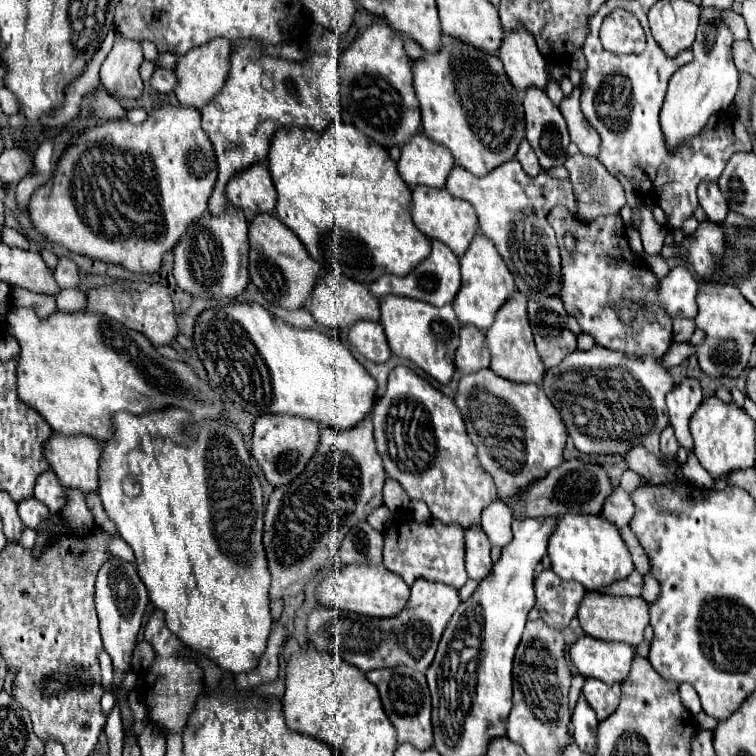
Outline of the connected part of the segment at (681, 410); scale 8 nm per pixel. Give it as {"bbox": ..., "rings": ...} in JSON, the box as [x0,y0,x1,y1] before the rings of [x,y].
{"bbox":[667,376,703,452],"rings":[[[685,376],[675,388],[667,394],[667,408],[669,408],[669,422],[675,428],[675,436],[679,444],[691,452],[691,430],[689,430],[689,418],[697,410],[697,406],[703,400],[703,390],[697,378]]]}

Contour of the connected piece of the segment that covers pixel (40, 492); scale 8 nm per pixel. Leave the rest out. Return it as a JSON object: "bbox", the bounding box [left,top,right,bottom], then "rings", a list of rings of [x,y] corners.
{"bbox":[35,470,63,512],"rings":[[[45,470],[35,482],[35,498],[41,500],[51,512],[59,512],[63,506],[63,490],[53,470]]]}

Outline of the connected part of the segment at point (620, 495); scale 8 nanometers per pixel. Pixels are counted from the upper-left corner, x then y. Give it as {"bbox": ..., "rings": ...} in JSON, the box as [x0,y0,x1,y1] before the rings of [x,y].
{"bbox":[601,486,635,528],"rings":[[[615,486],[615,492],[611,492],[611,496],[607,496],[607,502],[603,502],[601,514],[609,522],[621,528],[629,524],[629,520],[633,518],[633,512],[635,512],[635,506],[633,506],[631,496],[621,486]]]}

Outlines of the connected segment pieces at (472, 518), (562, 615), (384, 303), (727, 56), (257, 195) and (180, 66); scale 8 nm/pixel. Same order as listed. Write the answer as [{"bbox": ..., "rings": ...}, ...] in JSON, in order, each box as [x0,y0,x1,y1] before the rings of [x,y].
[{"bbox":[371,366,497,528],"rings":[[[395,366],[391,370],[385,394],[373,404],[371,420],[387,474],[403,486],[411,500],[423,500],[431,516],[467,528],[477,524],[483,508],[497,500],[497,488],[477,460],[477,448],[467,438],[455,402],[411,368]]]},{"bbox":[535,570,585,630],"rings":[[[543,570],[537,578],[535,578],[535,608],[541,612],[541,618],[551,626],[551,628],[559,628],[565,630],[571,622],[571,618],[577,614],[577,608],[585,596],[585,588],[577,582],[565,582],[561,580],[553,570]]]},{"bbox":[379,296,459,384],"rings":[[[383,296],[379,300],[381,306],[381,326],[385,328],[385,336],[389,348],[395,356],[411,360],[419,368],[423,368],[429,376],[447,384],[455,370],[455,350],[459,344],[459,320],[451,308],[445,304],[443,308],[435,308],[431,304],[423,304],[421,300],[411,300],[403,296]]]},{"bbox":[661,8,739,152],"rings":[[[703,8],[701,22],[697,28],[697,38],[691,46],[693,62],[681,66],[669,80],[667,96],[661,108],[661,130],[665,136],[665,144],[669,152],[675,152],[691,138],[699,136],[707,126],[707,120],[719,112],[727,110],[737,94],[739,86],[739,70],[733,64],[731,54],[733,34],[721,20],[721,10]]]},{"bbox":[225,164,277,214],"rings":[[[253,164],[251,168],[237,172],[227,182],[225,192],[227,192],[227,200],[233,206],[239,206],[251,214],[273,212],[277,200],[271,174],[263,164]]]},{"bbox":[174,38,231,110],"rings":[[[217,38],[211,40],[209,44],[189,50],[187,54],[178,58],[174,70],[178,82],[174,92],[182,106],[193,106],[199,110],[221,90],[229,72],[229,52],[231,52],[231,42],[225,38]]]}]

